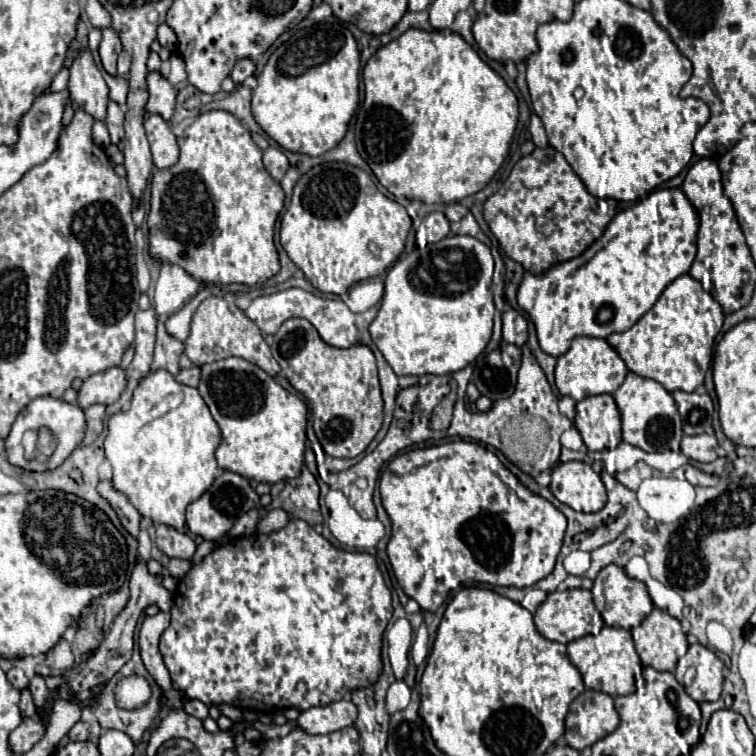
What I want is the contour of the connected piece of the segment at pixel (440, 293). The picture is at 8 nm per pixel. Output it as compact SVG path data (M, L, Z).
M446 236L432 252L414 250L390 268L370 336L394 374L452 374L478 358L492 336L492 270L490 248L472 236Z

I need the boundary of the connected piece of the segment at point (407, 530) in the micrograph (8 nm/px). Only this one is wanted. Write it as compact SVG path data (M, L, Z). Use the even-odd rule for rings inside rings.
M454 440L454 442L446 442L446 444L438 444L438 446L428 446L428 448L416 448L404 454L398 454L392 462L388 462L388 466L384 468L382 476L380 476L380 494L382 494L382 506L390 516L392 522L392 536L388 542L388 558L394 570L394 576L400 584L400 588L404 590L406 596L410 596L412 600L416 600L420 604L422 610L426 612L436 612L446 596L456 590L460 584L464 582L484 582L484 584L498 584L498 586L514 586L514 588L528 588L534 586L538 580L546 578L558 558L558 552L562 548L562 536L566 532L566 518L560 510L556 510L548 500L544 500L542 496L530 492L500 460L498 456L480 446L478 442L470 442L470 440Z

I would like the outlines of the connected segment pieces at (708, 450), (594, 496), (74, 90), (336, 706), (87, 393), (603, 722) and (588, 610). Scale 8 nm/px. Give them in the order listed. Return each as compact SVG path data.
M698 434L698 436L684 436L680 443L681 452L684 452L690 460L696 462L712 462L718 458L716 454L718 442L710 434Z
M560 462L552 470L550 490L576 512L596 512L608 500L600 476L586 462Z
M82 52L70 66L68 90L78 108L86 110L96 120L106 120L108 86L90 52Z
M338 700L322 708L308 708L300 712L296 724L306 734L330 734L352 726L356 720L356 706L350 700Z
M112 366L104 372L92 374L90 378L84 380L80 394L78 394L78 406L86 408L90 404L112 404L120 398L120 394L126 388L126 370L122 370L120 366Z
M586 690L568 708L564 738L568 746L582 752L616 730L618 724L620 716L614 708L614 698L598 690Z
M582 588L564 590L564 592L560 592L560 590L550 592L548 598L536 610L534 622L536 622L538 632L544 638L560 642L560 644L568 644L568 642L572 642L576 638L582 638L582 636L588 636L588 634L598 634L602 630L602 626L604 626L604 620L602 620L600 612L594 606L592 592L582 590Z

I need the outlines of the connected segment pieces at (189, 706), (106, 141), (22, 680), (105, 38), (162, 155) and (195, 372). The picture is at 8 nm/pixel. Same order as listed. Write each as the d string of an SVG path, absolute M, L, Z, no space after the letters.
M189 699L183 709L186 713L200 719L204 720L209 716L209 707L203 702L196 699Z
M95 121L92 127L92 136L94 142L103 148L106 148L111 144L109 132L103 121Z
M12 668L12 670L8 672L8 680L10 680L10 684L16 686L18 690L22 690L22 688L28 686L28 676L26 676L24 670L20 670L20 668Z
M112 28L102 30L102 42L100 42L98 52L100 52L100 60L102 60L104 70L110 76L116 76L116 60L118 60L118 54L122 52L122 42Z
M158 114L144 120L144 130L150 142L152 160L156 168L174 166L178 160L178 144L176 136L172 134L172 128L168 122L164 122Z
M192 366L188 370L180 370L176 374L176 382L180 384L186 384L186 386L198 386L198 378L200 378L200 368L198 366Z

